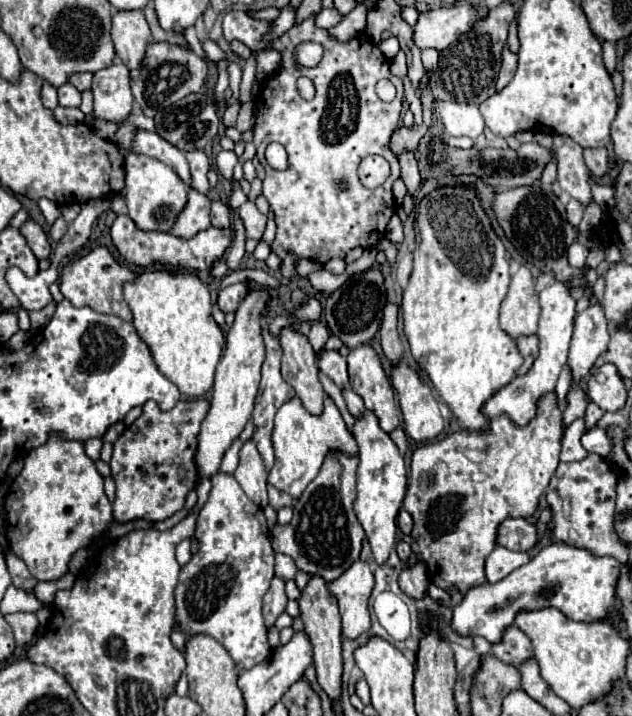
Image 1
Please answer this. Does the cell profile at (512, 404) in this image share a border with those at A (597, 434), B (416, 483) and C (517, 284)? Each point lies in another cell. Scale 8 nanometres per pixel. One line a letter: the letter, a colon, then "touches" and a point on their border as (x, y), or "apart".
A: apart
B: touches (530, 419)
C: touches (540, 314)

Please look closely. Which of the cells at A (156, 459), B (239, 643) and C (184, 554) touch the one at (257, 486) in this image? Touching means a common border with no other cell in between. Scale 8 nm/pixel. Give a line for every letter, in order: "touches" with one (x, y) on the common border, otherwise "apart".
A: apart
B: touches (246, 493)
C: apart

